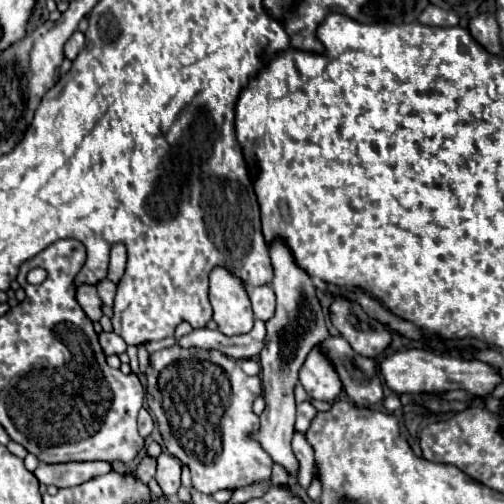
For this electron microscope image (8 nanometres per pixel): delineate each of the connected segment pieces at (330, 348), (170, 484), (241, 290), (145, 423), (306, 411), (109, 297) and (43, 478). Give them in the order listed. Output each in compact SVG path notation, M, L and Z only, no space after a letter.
M329 337L321 347L335 365L341 383L355 405L369 407L383 401L383 385L373 359L355 353L343 337Z
M161 453L157 457L157 473L155 473L155 479L159 483L159 487L163 489L163 493L167 497L175 495L177 489L181 487L181 463L169 455L169 453Z
M215 267L209 275L209 299L213 305L213 321L223 335L243 335L253 327L253 311L245 291L245 283L227 271Z
M141 409L139 411L139 433L141 433L141 437L147 437L153 431L153 427L155 427L155 423L153 423L149 411Z
M305 401L305 403L297 405L295 429L297 429L297 431L301 431L301 433L305 433L305 431L309 429L311 419L315 417L315 413L317 413L317 409L315 409L309 401Z
M103 279L97 283L97 291L99 291L99 297L103 299L103 305L107 307L113 307L113 299L115 299L115 291L117 291L117 285L111 283L109 279Z
M105 461L99 463L59 463L49 465L41 463L35 469L35 477L43 485L55 485L55 487L75 487L89 479L95 479L99 475L105 475L111 471L111 465Z

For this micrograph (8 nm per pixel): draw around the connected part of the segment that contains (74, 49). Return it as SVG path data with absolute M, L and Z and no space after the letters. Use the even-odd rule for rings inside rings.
M75 31L75 33L69 37L69 41L65 43L65 57L73 61L73 59L77 57L77 53L83 49L83 43L85 43L83 33L81 33L81 31Z

